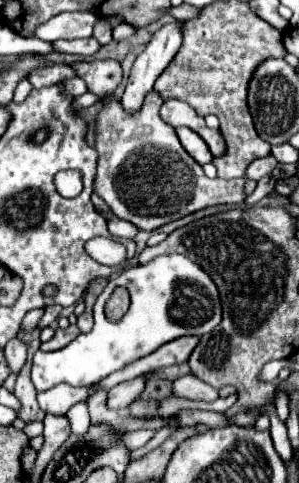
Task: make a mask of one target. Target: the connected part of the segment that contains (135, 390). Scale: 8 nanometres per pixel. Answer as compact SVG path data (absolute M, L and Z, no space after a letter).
M138 376L134 380L130 380L130 382L122 382L122 384L114 386L114 388L110 388L108 390L108 406L112 410L128 408L130 402L134 402L142 394L142 390L146 386L146 380L148 380L146 376Z

